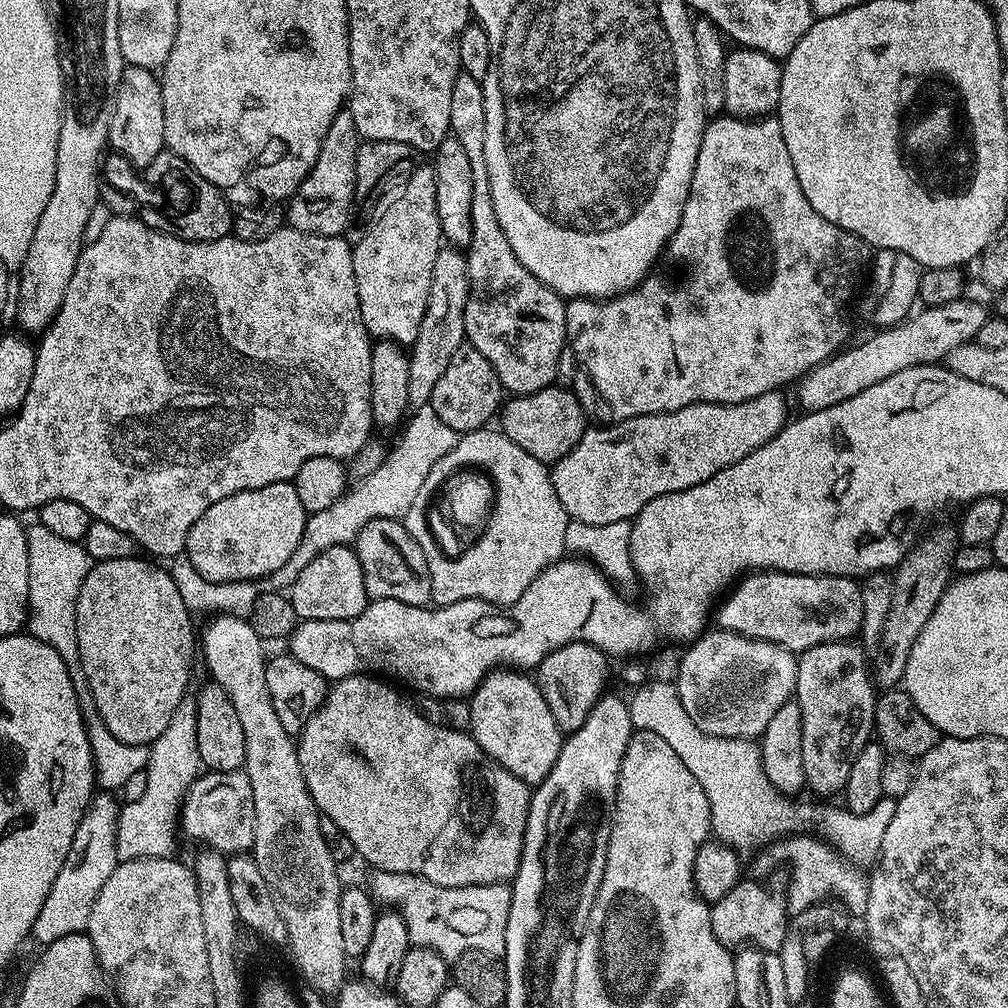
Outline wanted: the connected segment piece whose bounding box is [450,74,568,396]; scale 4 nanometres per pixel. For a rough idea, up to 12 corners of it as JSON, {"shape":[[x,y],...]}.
{"shape":[[459,75],[470,162],[464,334],[512,396],[553,387],[565,301],[510,250],[486,170],[486,102]]}

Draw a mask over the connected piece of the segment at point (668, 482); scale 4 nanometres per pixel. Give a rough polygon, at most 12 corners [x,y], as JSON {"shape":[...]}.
{"shape":[[783,391],[589,427],[572,520],[631,521],[770,442]]}

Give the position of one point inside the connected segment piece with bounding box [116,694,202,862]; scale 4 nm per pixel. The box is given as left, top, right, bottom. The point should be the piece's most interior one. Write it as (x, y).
(147, 827)

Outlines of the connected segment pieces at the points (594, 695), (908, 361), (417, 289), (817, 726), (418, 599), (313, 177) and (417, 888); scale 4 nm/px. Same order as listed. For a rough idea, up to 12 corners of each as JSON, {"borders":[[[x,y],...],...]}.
{"borders":[[[589,644],[534,669],[561,733],[580,729],[605,695],[609,657]],[[961,298],[837,352],[799,381],[817,412],[975,341],[990,315]],[[435,167],[354,244],[365,329],[411,346],[442,247]],[[856,642],[799,653],[807,791],[843,793],[874,732]],[[399,519],[362,526],[354,551],[369,601],[427,605],[422,546]],[[340,111],[310,174],[287,227],[339,236],[354,209],[354,118]],[[371,873],[415,947],[449,962],[504,950],[507,883],[447,888]]]}

